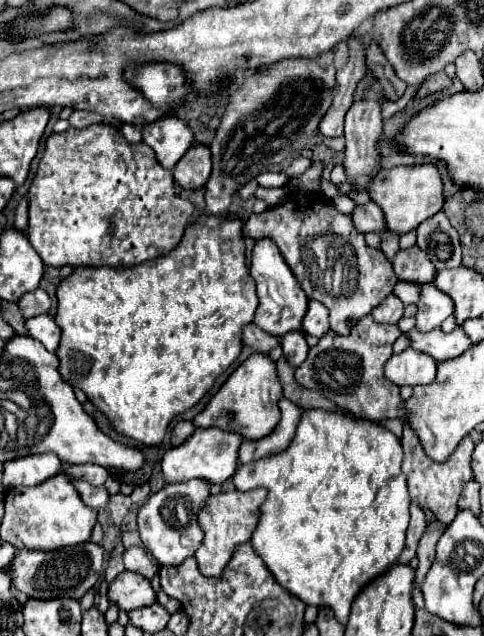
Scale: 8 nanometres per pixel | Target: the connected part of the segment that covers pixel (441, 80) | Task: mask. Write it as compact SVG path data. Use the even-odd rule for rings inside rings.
M443 72L433 74L433 76L429 76L429 78L425 80L425 84L421 86L421 90L417 92L417 100L425 98L425 96L431 96L431 94L437 94L437 92L441 92L441 90L449 88L451 84L453 84L453 82L451 82L451 78L447 78Z

